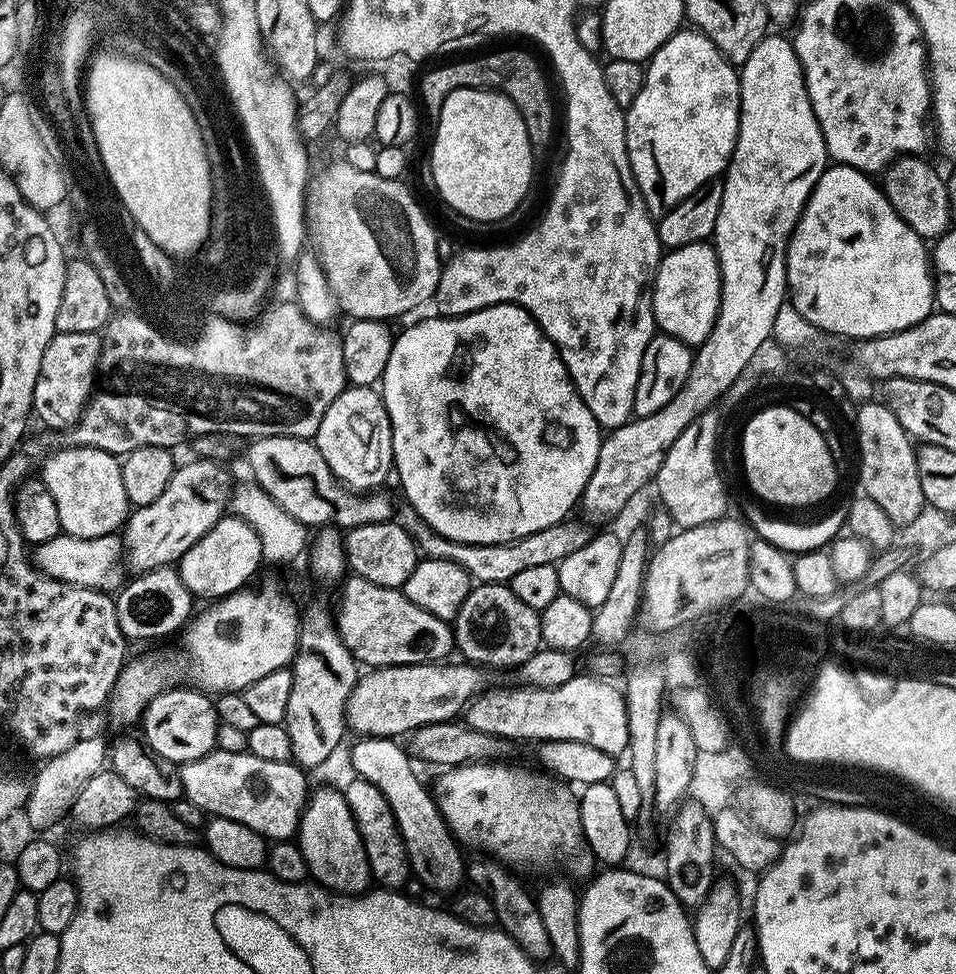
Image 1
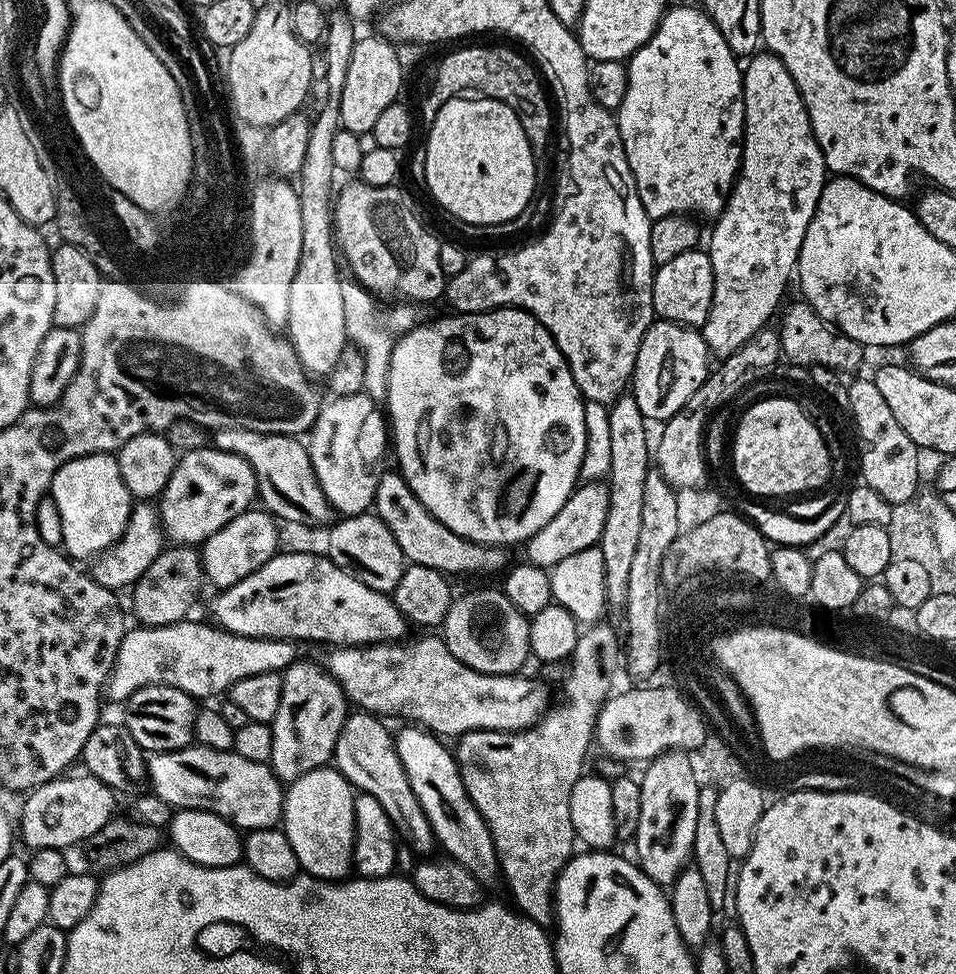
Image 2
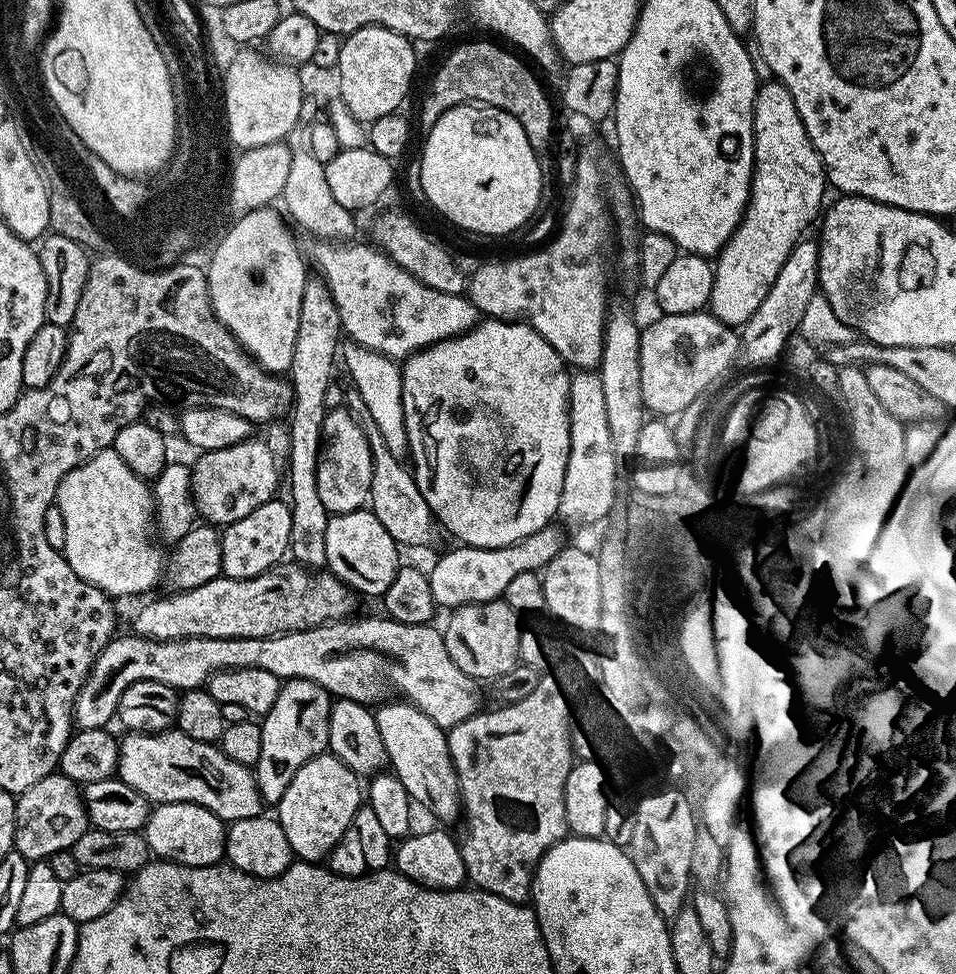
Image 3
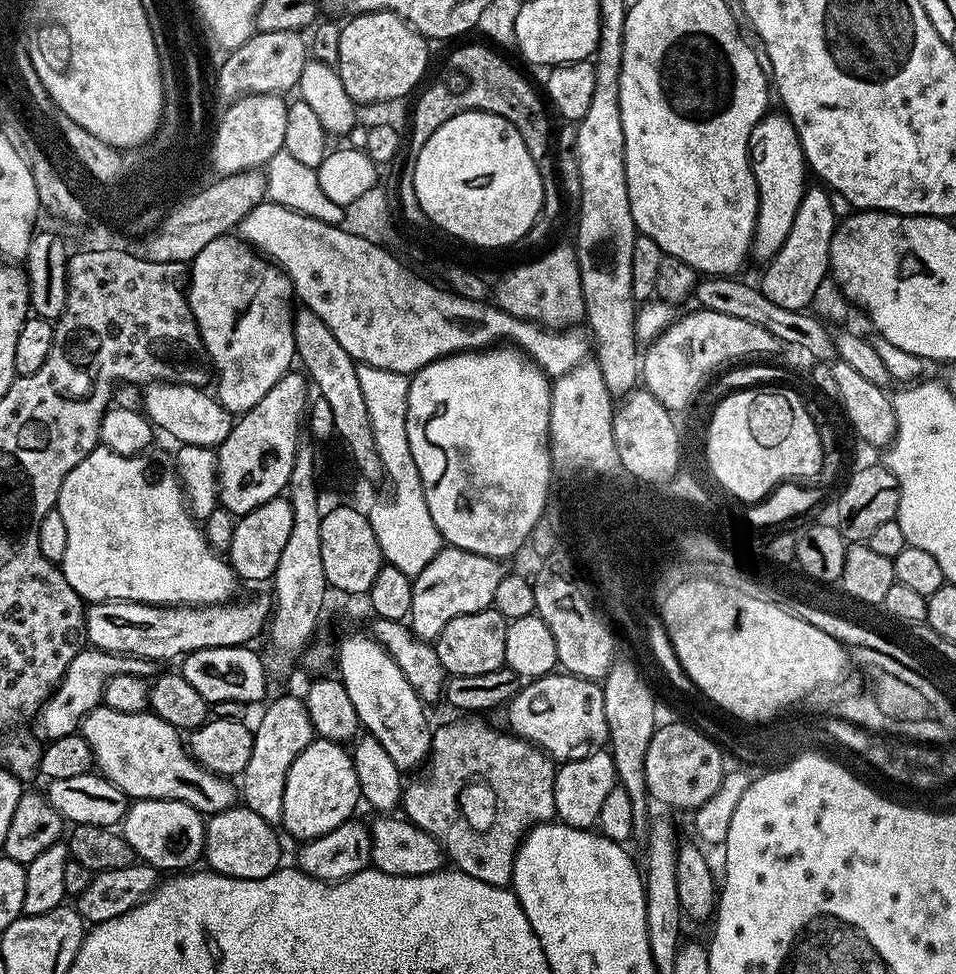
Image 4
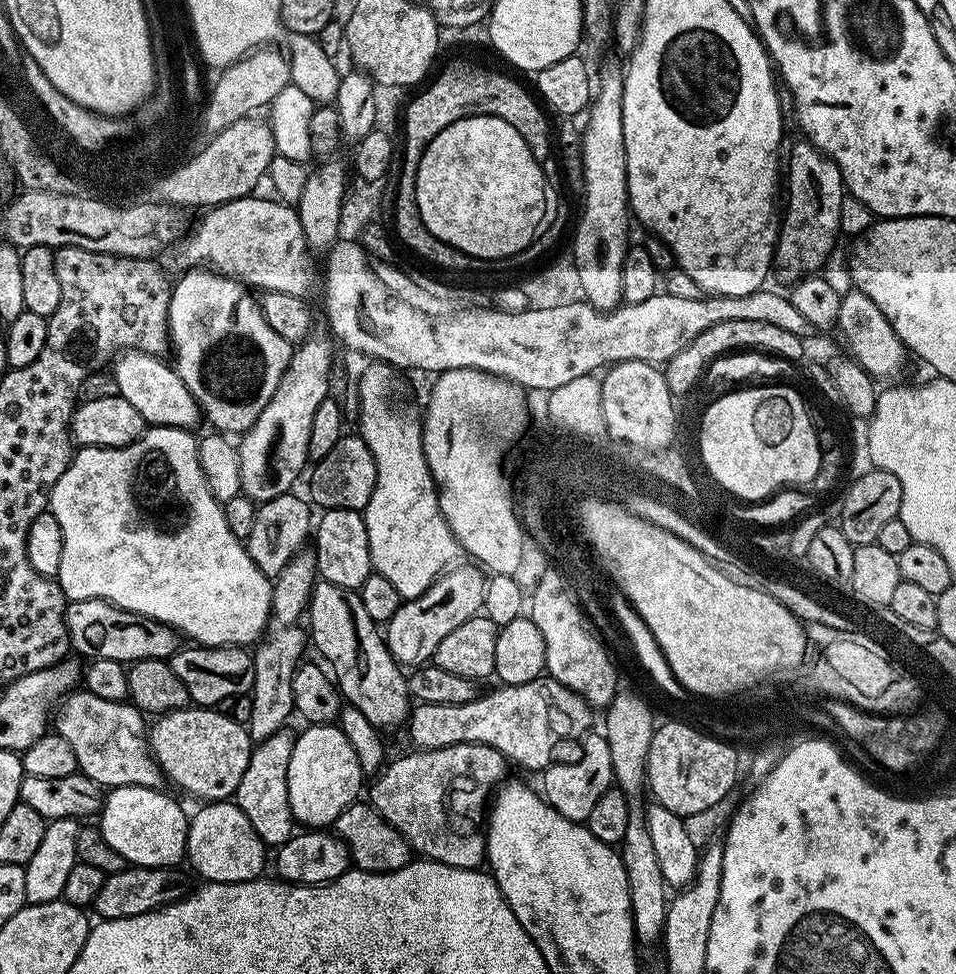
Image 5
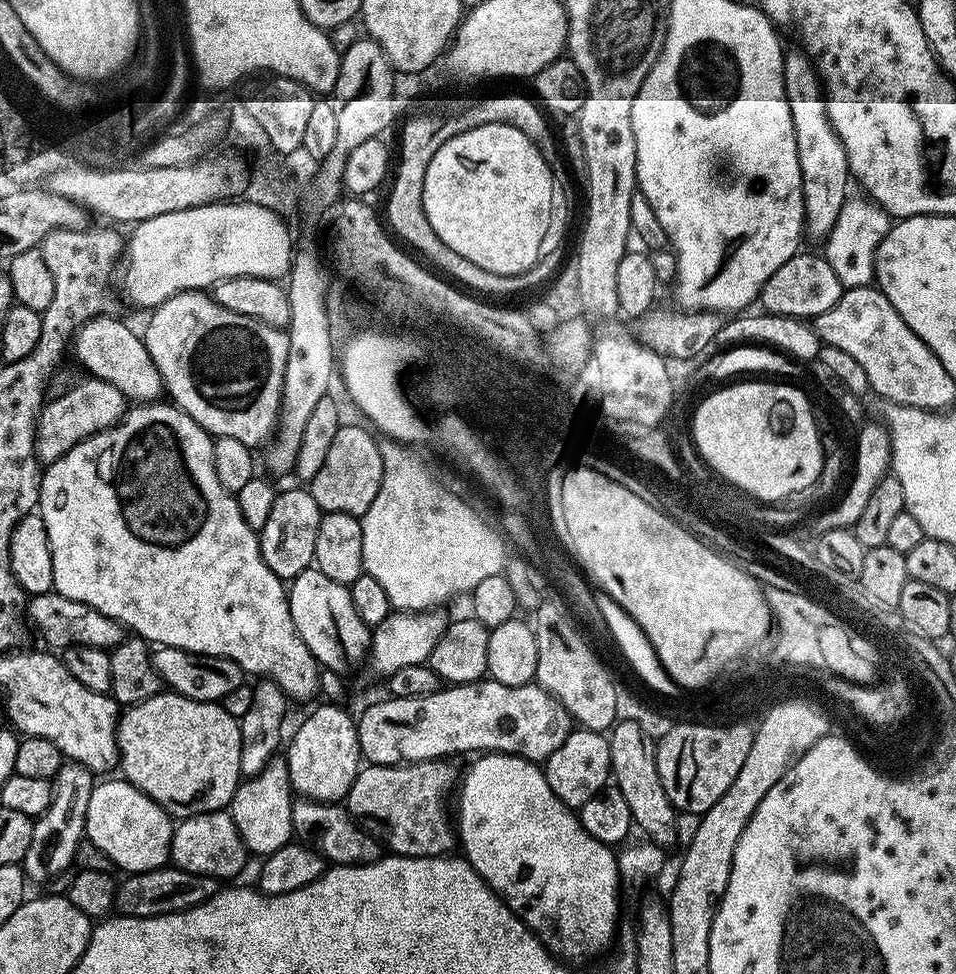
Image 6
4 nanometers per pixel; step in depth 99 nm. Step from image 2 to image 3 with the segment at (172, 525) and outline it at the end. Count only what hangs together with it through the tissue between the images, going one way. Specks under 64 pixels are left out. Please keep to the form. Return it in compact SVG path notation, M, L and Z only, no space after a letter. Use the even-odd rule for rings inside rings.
M249 438L239 440L234 446L226 446L222 450L213 452L200 452L196 464L191 465L192 470L192 500L196 504L197 513L207 523L217 526L227 526L238 522L238 518L246 518L250 510L258 510L268 500L277 495L276 483L281 483L282 468L276 465L276 452L264 440Z

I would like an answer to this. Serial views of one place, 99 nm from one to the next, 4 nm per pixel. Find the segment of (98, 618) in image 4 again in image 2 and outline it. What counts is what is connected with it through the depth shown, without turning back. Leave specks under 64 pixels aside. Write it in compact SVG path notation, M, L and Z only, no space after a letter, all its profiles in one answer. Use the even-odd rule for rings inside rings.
M284 552L271 556L267 562L258 570L254 570L254 574L250 574L246 578L242 578L242 582L238 582L234 586L217 591L216 597L212 600L212 616L219 627L225 628L228 632L233 632L239 636L263 636L274 640L291 640L293 642L301 642L300 640L321 640L327 646L367 646L369 644L386 644L389 642L400 642L409 635L410 621L401 614L396 605L395 599L391 595L374 590L370 586L366 586L366 582L362 582L358 578L354 578L346 570L342 570L328 559L327 555L320 554L315 556L312 552Z

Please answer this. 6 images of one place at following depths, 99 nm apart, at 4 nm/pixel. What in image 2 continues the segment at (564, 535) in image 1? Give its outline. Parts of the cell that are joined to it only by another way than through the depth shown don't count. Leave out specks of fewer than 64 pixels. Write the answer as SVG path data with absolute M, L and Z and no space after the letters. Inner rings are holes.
M399 471L382 472L374 512L382 522L386 522L390 534L394 534L394 542L402 546L402 554L409 565L442 572L449 578L460 575L484 576L487 572L500 574L509 567L507 547L498 544L480 544L460 534L454 534L454 531L447 529L438 518L430 514L430 510L418 500Z

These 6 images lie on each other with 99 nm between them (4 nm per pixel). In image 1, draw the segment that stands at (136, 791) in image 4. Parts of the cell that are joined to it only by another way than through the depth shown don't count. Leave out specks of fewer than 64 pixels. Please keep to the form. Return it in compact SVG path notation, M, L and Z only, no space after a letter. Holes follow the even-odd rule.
M213 750L197 761L179 765L178 769L183 797L198 806L203 813L242 822L242 826L250 826L250 830L254 830L268 842L292 840L297 835L300 818L304 815L304 805L310 795L310 780L305 769L295 763L254 758L248 751L226 753Z

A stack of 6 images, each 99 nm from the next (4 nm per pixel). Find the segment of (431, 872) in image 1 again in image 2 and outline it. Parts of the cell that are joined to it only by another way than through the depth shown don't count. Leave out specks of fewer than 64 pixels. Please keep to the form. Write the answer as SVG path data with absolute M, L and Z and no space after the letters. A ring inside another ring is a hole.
M363 710L349 714L338 734L334 767L350 781L357 793L365 792L378 798L399 839L414 853L431 853L428 851L437 847L436 835L432 832L418 798L414 798L414 790L410 790L410 778L406 778L406 770L398 758L393 733L388 733L388 728L384 724L387 723L381 717Z

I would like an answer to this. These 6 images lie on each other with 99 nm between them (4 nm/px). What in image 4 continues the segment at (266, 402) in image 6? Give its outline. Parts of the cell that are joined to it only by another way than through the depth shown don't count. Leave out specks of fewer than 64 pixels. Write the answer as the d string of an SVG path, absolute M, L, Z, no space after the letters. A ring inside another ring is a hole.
M225 234L190 261L186 291L207 359L216 367L216 399L227 412L249 412L297 359L292 329L294 293L288 276L243 240Z

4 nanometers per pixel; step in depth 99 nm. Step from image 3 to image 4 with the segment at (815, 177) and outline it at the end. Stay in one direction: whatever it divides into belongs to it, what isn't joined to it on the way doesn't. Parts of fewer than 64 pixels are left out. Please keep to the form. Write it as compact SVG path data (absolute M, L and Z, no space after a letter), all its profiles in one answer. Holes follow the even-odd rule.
M769 110L754 126L748 143L748 154L752 161L752 173L758 190L758 214L756 232L752 235L751 255L767 262L782 250L790 226L794 226L794 214L798 214L798 202L810 184L810 169L804 160L804 151L798 142L798 134L783 111Z

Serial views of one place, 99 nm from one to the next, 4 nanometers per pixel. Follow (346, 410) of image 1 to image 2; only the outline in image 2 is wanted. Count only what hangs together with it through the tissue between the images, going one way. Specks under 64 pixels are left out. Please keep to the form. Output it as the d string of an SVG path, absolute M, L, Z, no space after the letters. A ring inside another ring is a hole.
M363 391L354 395L333 397L330 403L327 401L321 405L319 416L310 429L308 449L315 476L333 509L344 516L363 515L375 503L378 482L384 471L380 462L386 446L388 450L390 444L387 421L378 408L379 405Z

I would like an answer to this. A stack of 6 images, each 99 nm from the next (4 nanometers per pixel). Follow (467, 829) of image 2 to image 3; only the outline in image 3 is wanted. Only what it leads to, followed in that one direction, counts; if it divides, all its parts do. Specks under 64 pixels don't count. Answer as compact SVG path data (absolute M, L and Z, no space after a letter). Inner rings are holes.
M384 702L375 709L376 721L378 722L378 734L382 734L382 746L388 755L388 764L391 771L401 780L406 788L412 802L421 804L432 816L437 816L439 823L444 826L452 826L455 820L459 821L462 816L462 805L460 802L460 783L458 774L454 770L454 762L450 758L448 749L448 737L445 729L440 728L422 710L418 710L407 702L396 702L400 704L388 704Z

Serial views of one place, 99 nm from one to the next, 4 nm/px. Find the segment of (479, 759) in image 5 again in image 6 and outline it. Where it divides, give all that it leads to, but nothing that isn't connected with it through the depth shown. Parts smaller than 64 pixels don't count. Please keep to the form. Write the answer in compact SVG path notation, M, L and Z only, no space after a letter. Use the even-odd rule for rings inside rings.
M451 759L423 760L413 764L368 764L361 767L346 797L346 807L353 820L372 833L389 853L397 856L443 856L457 847L458 836L454 831L450 812L444 809L448 791L453 791L458 780L458 768Z

